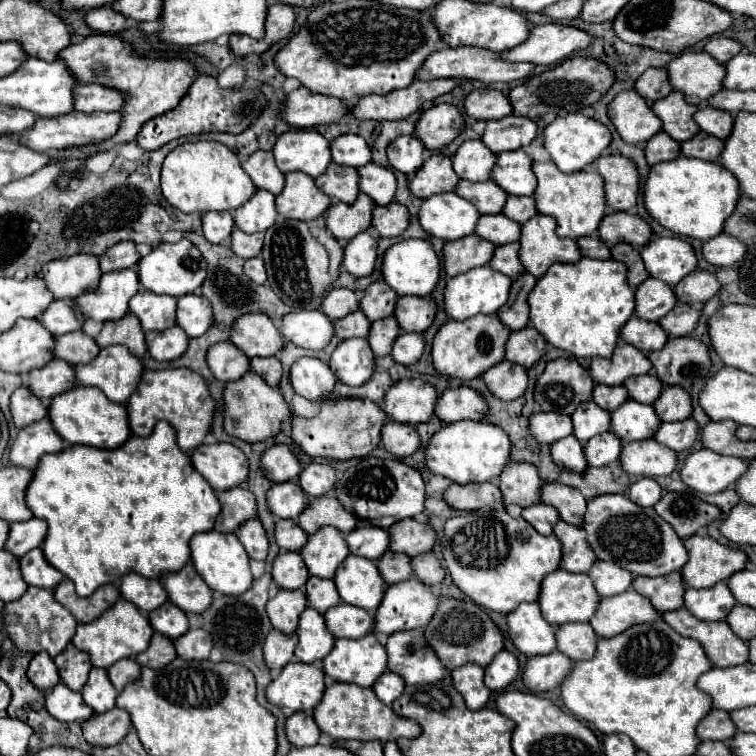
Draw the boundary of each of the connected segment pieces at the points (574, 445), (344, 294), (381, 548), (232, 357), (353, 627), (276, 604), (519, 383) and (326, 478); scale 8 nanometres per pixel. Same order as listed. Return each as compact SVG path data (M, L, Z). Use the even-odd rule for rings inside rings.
M574 435L554 441L550 445L550 455L552 455L554 463L558 463L560 469L568 469L568 471L584 471L586 469L582 443L578 439L574 439Z
M330 289L322 301L322 313L330 319L340 319L352 311L358 311L358 297L350 289Z
M358 523L358 527L350 533L346 533L346 545L352 555L366 557L366 559L380 559L384 551L388 549L388 531L380 527L370 527L370 523ZM364 525L364 527L362 527ZM368 525L368 527L366 527Z
M222 341L210 347L206 361L214 377L224 383L242 377L250 369L250 359L240 349L236 349L230 341Z
M340 603L338 607L332 607L324 613L326 627L332 631L332 635L338 637L354 637L360 639L366 633L372 631L374 615L370 611L364 611L360 607L350 607L348 603Z
M280 589L276 597L266 603L266 613L274 629L282 633L292 633L298 625L300 613L306 609L306 595L300 591Z
M502 361L498 365L494 365L492 369L488 369L482 375L486 387L490 389L490 393L498 399L510 401L510 399L518 399L520 395L524 395L524 389L528 385L528 377L526 377L526 369L518 367L514 363Z
M310 463L300 475L298 475L300 487L306 491L308 497L322 497L328 491L332 491L336 483L336 473L330 465Z

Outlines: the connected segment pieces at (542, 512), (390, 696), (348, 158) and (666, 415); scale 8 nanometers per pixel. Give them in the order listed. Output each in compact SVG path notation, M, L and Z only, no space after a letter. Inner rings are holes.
M536 503L536 505L530 505L530 507L522 509L522 519L526 519L538 533L550 535L552 525L558 521L558 511L550 505Z
M386 671L384 675L380 675L380 677L376 679L376 683L372 685L372 689L374 689L376 697L378 697L382 703L390 705L394 699L400 697L400 693L402 693L402 689L404 689L404 681L402 681L402 677Z
M340 135L330 143L330 153L334 163L348 165L354 169L372 161L370 147L360 135Z
M664 387L662 395L652 403L662 421L682 421L692 413L692 401L682 387Z

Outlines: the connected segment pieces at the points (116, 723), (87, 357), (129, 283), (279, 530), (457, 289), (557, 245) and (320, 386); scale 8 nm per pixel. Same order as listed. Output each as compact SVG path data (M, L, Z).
M110 709L100 715L92 715L82 723L84 739L96 747L116 745L130 729L130 715L124 709Z
M72 331L68 335L54 337L54 355L70 365L88 363L98 355L100 347L84 331Z
M134 269L104 273L94 291L86 291L76 299L82 315L94 321L116 321L128 313L128 301L138 293L140 283Z
M278 519L274 527L274 537L276 545L286 551L300 551L308 539L308 535L298 527L294 519Z
M488 265L470 269L462 275L448 279L448 283L444 287L444 311L454 321L464 321L464 319L474 317L478 313L484 313L484 315L496 313L506 303L510 285L512 285L512 281L506 275L492 271Z
M534 215L522 225L520 261L528 273L542 277L552 263L576 263L580 251L574 239L562 239L554 233L556 221L550 215Z
M300 357L290 367L290 385L292 385L294 393L298 393L310 401L330 395L334 383L336 383L336 375L320 359Z

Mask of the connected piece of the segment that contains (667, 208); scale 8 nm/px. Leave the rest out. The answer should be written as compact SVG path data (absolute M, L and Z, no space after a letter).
M678 157L650 167L644 183L644 207L666 229L680 237L708 241L722 233L724 219L734 211L740 197L738 181L718 163Z

